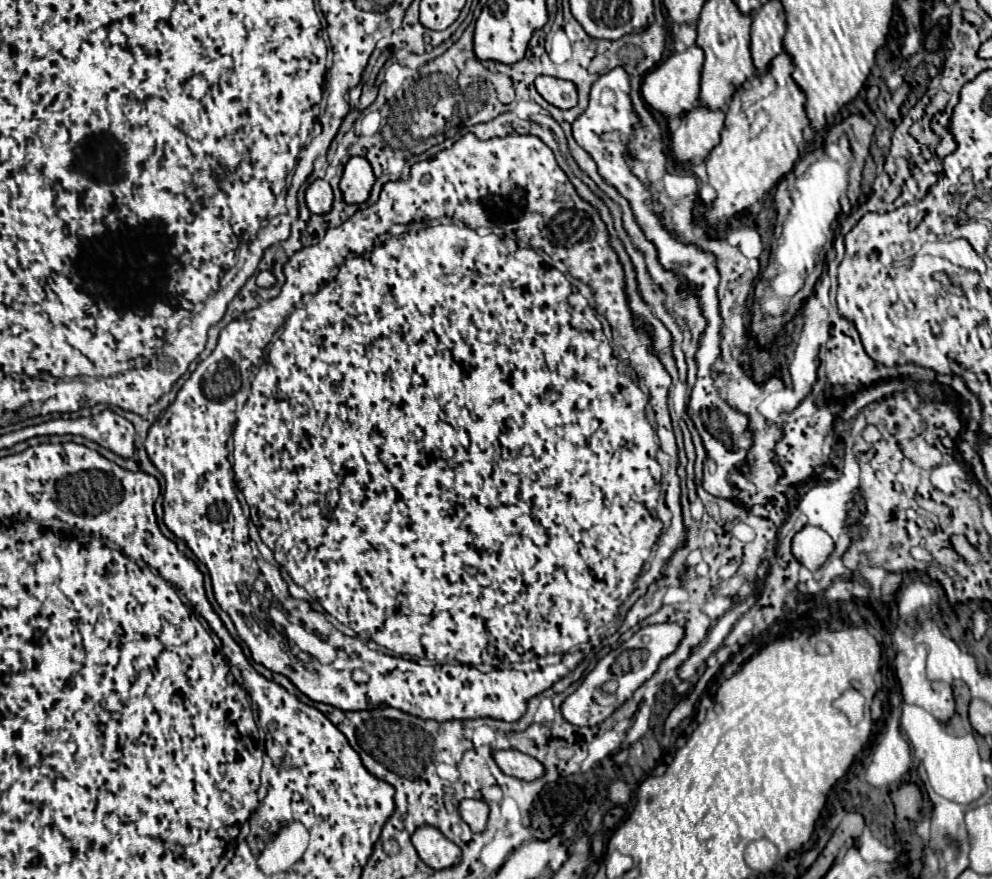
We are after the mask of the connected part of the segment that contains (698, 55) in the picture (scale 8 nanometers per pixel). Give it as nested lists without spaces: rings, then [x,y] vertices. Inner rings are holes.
[[[693,45],[683,53],[673,53],[665,59],[659,67],[651,69],[641,85],[641,93],[645,103],[659,111],[665,119],[681,119],[685,111],[691,111],[699,101],[699,79],[701,79],[701,65],[703,65],[703,51]]]

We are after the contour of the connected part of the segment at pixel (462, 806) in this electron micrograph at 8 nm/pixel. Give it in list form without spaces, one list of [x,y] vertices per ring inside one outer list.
[[[463,799],[459,803],[459,815],[473,831],[483,831],[489,817],[489,807],[479,799]]]

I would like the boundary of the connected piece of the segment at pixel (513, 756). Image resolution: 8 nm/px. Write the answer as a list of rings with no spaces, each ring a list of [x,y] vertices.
[[[517,749],[493,751],[493,759],[503,773],[517,777],[517,779],[523,779],[523,781],[533,781],[533,779],[543,775],[543,765],[537,759],[525,755]]]

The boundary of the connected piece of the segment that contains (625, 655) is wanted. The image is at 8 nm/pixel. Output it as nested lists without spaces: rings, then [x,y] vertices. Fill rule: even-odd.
[[[661,623],[661,625],[647,625],[641,627],[629,641],[621,643],[621,647],[611,649],[597,665],[595,669],[581,681],[581,685],[563,701],[561,713],[563,717],[577,727],[593,727],[605,721],[625,699],[633,695],[633,691],[647,681],[661,659],[665,659],[669,653],[673,653],[683,639],[683,627],[677,623]],[[611,683],[617,687],[613,689]]]

